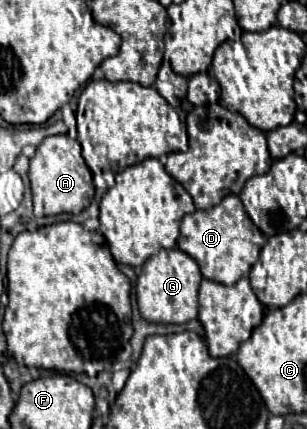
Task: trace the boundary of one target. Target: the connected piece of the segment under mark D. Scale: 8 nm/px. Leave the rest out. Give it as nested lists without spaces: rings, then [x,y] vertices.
[[[230,194],[210,210],[196,210],[184,216],[178,248],[198,262],[204,278],[232,286],[240,276],[248,276],[266,241],[267,237],[248,218],[240,198]]]

